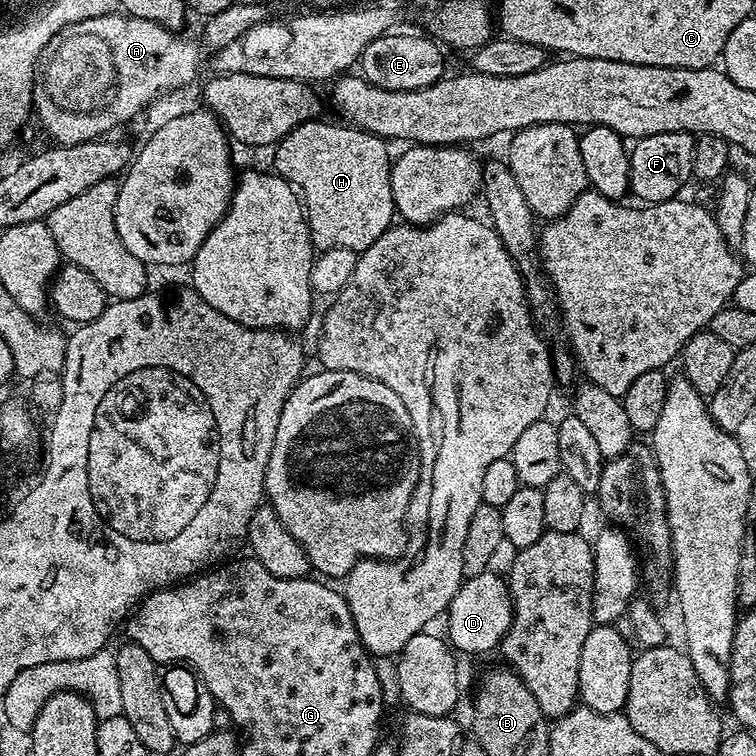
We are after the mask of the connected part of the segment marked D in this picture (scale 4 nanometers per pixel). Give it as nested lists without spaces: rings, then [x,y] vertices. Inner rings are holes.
[[[495,570],[467,577],[448,604],[447,620],[446,636],[457,653],[488,652],[491,648],[493,651],[512,621],[512,595],[508,593],[507,579]]]

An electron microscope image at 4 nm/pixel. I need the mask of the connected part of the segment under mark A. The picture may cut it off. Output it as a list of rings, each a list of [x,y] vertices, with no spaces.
[[[107,12],[98,18],[86,18],[82,22],[68,24],[42,50],[36,63],[36,80],[32,83],[32,112],[40,119],[49,141],[61,144],[81,144],[87,140],[107,137],[119,124],[132,120],[151,100],[163,92],[170,92],[188,84],[200,68],[199,39],[180,36],[179,31],[150,22],[146,18]]]

